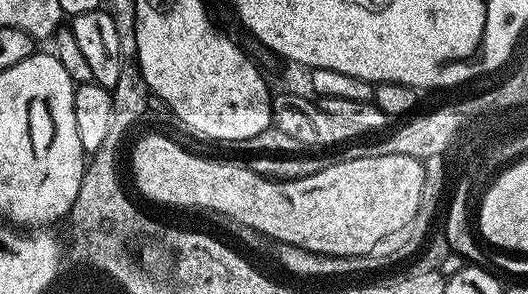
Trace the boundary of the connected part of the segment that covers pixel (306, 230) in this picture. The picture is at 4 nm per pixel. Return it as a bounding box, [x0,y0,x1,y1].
[132,135,424,255]

